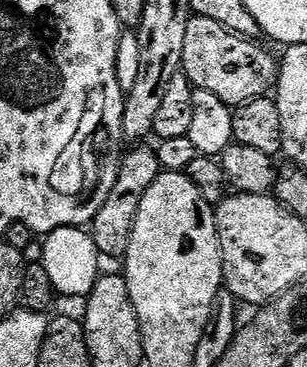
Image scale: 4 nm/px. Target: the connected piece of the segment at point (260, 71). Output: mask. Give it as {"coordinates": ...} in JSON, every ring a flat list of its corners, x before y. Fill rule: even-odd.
{"coordinates":[[189,17,186,44,182,47,182,73,190,79,195,89,214,92,214,96,218,96,218,100,222,100,227,106,245,106,250,100,265,97,275,87,278,77,277,59,272,59,271,52,263,50,260,44,259,41,230,32,225,26,218,24,218,20]]}

